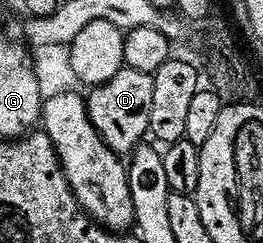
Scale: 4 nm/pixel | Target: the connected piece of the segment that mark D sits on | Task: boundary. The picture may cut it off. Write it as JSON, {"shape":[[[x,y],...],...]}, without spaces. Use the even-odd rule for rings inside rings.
{"shape":[[[122,66],[107,82],[94,84],[85,96],[85,109],[95,130],[112,152],[128,154],[146,139],[151,118],[151,97],[155,82],[151,72],[131,70]]]}

